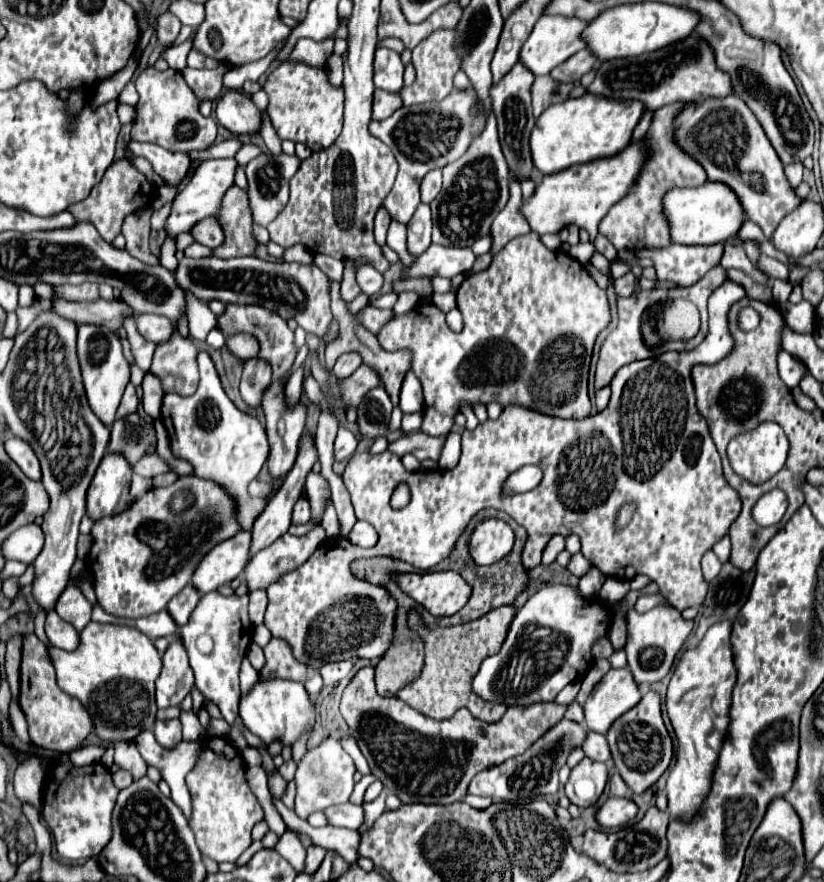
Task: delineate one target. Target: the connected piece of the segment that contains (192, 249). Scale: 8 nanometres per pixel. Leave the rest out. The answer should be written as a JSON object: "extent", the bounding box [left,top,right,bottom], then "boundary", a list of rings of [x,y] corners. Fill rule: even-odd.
{"extent":[185,243,213,259],"boundary":[[[193,243],[185,249],[185,255],[187,257],[195,257],[195,259],[201,259],[201,257],[207,257],[207,255],[213,255],[213,251],[205,245],[199,245],[199,243]]]}

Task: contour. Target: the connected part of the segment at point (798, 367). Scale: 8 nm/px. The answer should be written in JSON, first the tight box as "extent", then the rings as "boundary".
{"extent":[779,351,807,389],"boundary":[[[781,351],[779,353],[779,375],[789,389],[795,389],[795,387],[799,387],[803,375],[807,375],[807,367],[791,353]]]}

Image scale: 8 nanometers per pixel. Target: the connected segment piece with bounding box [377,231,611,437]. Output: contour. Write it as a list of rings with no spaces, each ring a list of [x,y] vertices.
[[[527,233],[523,237],[515,237],[513,241],[509,241],[495,257],[493,263],[487,271],[481,273],[473,273],[467,275],[467,279],[461,283],[459,291],[457,291],[457,307],[463,313],[463,321],[465,327],[461,333],[453,333],[447,323],[445,323],[445,315],[441,309],[437,309],[431,301],[421,301],[417,303],[409,313],[397,315],[393,313],[393,317],[383,325],[381,333],[377,333],[377,339],[381,343],[381,347],[385,351],[397,351],[397,349],[409,349],[413,351],[413,373],[419,377],[421,385],[423,385],[423,395],[425,395],[425,409],[423,409],[423,427],[421,431],[427,435],[438,437],[445,435],[451,431],[453,425],[453,415],[455,415],[455,407],[459,407],[459,401],[471,401],[471,403],[491,403],[491,401],[499,401],[503,407],[507,405],[523,405],[529,409],[535,409],[539,413],[547,413],[553,417],[563,417],[563,419],[583,419],[589,417],[591,413],[591,399],[589,399],[589,365],[591,365],[591,355],[593,355],[593,345],[597,335],[611,323],[611,309],[609,309],[609,301],[603,289],[601,289],[596,281],[589,274],[587,269],[578,260],[570,257],[563,251],[550,250],[539,241],[537,233]]]

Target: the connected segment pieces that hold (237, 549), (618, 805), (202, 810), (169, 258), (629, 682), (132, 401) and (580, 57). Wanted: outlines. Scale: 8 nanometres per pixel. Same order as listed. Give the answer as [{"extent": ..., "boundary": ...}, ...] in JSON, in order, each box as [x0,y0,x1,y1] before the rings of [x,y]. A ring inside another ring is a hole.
[{"extent":[191,531,251,593],"boundary":[[[241,531],[223,543],[217,543],[205,557],[203,563],[195,569],[191,585],[199,589],[199,593],[209,593],[219,589],[225,583],[231,583],[247,565],[249,559],[251,533]]]},{"extent":[595,797,637,829],"boundary":[[[609,797],[595,813],[595,819],[601,827],[613,829],[621,827],[629,821],[633,821],[637,815],[637,805],[631,799],[619,799],[619,797]]]},{"extent":[187,737,263,857],"boundary":[[[203,737],[199,759],[187,775],[187,787],[193,799],[193,815],[189,825],[195,831],[197,847],[203,855],[209,857],[213,835],[221,835],[221,845],[251,845],[251,829],[257,821],[263,819],[263,809],[245,779],[245,761],[229,739]],[[209,815],[213,817],[209,819]]]},{"extent":[159,235,177,273],"boundary":[[[167,235],[165,243],[161,245],[159,263],[161,263],[161,265],[165,265],[171,273],[173,273],[173,271],[175,271],[175,267],[177,267],[177,257],[175,257],[175,251],[177,251],[177,247],[175,247],[175,237],[173,237],[173,235]]]},{"extent":[585,667,641,735],"boundary":[[[627,667],[609,669],[595,685],[585,703],[585,723],[589,731],[605,735],[615,719],[633,709],[641,701],[641,693]]]},{"extent":[117,383,139,419],"boundary":[[[129,383],[127,389],[125,389],[125,395],[121,399],[121,405],[117,409],[117,417],[123,419],[123,417],[135,413],[137,411],[137,405],[139,405],[139,401],[137,401],[137,395],[135,395],[135,387]]]},{"extent":[551,49,595,83],"boundary":[[[581,49],[579,53],[575,53],[573,57],[569,57],[565,63],[561,63],[559,67],[555,67],[551,71],[551,77],[561,81],[561,83],[575,83],[579,81],[585,73],[589,73],[595,65],[595,55],[591,55],[589,49]]]}]

